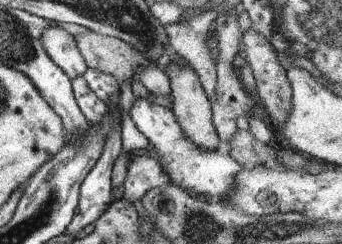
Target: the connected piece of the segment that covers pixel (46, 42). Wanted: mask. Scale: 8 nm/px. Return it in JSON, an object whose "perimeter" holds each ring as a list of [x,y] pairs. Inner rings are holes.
{"perimeter":[[[58,25],[49,27],[41,35],[41,45],[53,63],[61,67],[71,81],[81,77],[88,68],[75,37]]]}

